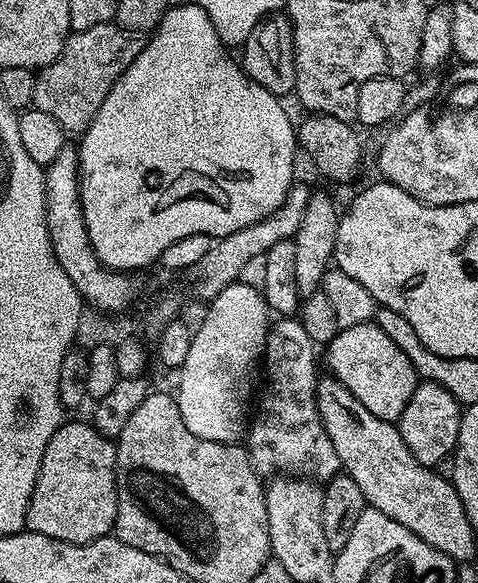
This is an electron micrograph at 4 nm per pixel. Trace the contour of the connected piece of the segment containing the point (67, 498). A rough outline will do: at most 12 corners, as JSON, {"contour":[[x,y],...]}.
{"contour":[[51,434],[25,527],[92,544],[117,523],[117,445]]}

